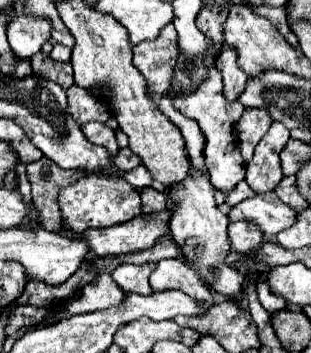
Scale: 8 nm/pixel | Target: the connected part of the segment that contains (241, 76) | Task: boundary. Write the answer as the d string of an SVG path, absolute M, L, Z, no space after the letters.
M229 46L223 48L217 66L223 76L223 96L227 98L227 102L235 102L239 94L243 94L243 88L247 84L245 72L237 66L237 52Z

